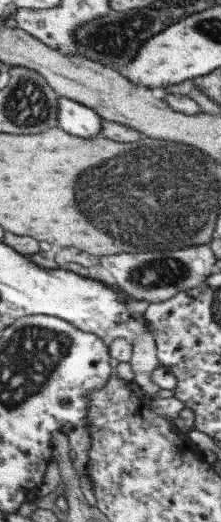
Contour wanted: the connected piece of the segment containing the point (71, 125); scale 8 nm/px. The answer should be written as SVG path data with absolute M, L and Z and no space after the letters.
M59 97L57 105L57 123L65 133L75 137L92 139L101 133L101 122L104 120L85 104Z

